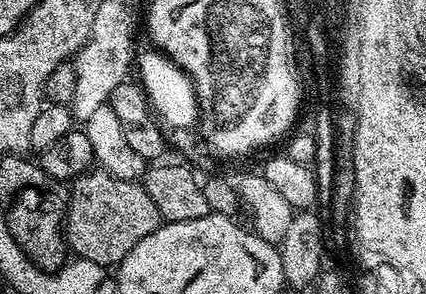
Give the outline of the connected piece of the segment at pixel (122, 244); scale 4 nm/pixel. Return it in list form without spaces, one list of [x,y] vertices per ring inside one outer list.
[[[92,168],[70,186],[67,198],[67,216],[65,218],[65,236],[72,254],[93,259],[93,263],[104,267],[118,266],[119,262],[145,239],[145,235],[153,235],[161,224],[157,203],[149,197],[149,191],[139,181],[126,181],[109,175],[103,169]]]

